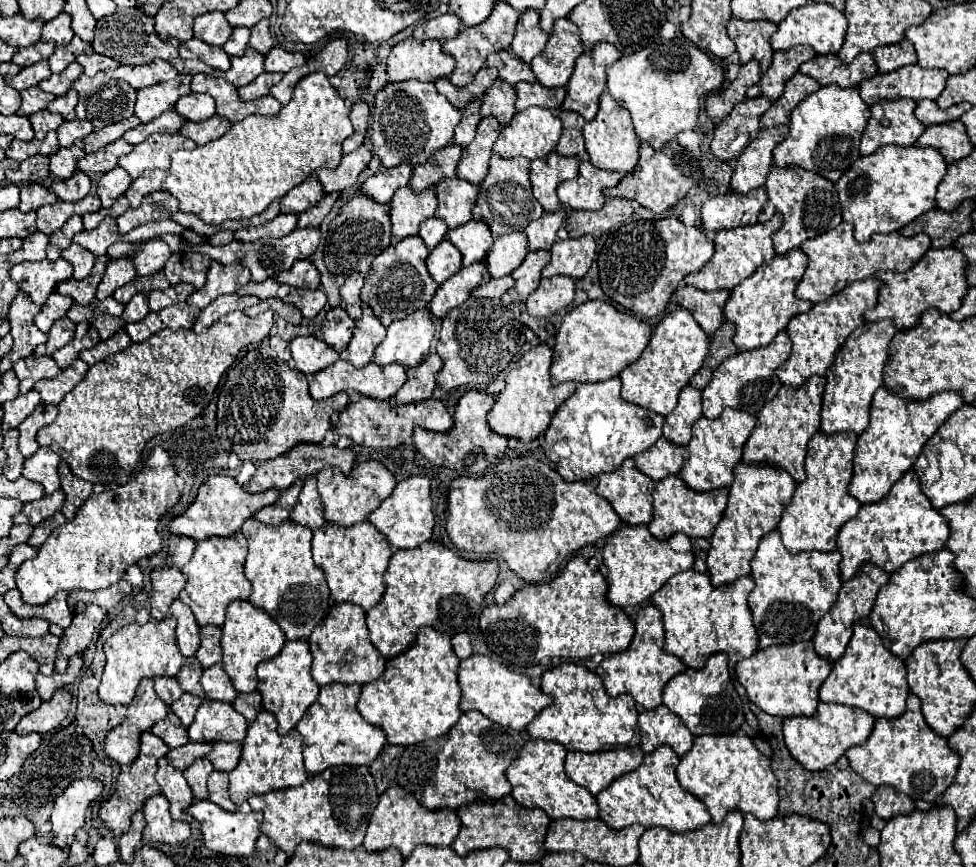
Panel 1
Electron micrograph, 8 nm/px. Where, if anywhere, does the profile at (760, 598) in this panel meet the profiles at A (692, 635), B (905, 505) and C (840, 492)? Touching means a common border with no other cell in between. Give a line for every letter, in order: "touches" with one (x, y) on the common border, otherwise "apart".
A: touches (751, 612)
B: touches (839, 563)
C: touches (799, 551)

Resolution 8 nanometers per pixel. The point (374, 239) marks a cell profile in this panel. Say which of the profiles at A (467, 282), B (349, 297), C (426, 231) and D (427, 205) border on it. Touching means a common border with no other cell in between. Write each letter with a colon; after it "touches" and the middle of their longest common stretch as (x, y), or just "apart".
A: apart
B: touches (357, 273)
C: apart
D: touches (390, 223)

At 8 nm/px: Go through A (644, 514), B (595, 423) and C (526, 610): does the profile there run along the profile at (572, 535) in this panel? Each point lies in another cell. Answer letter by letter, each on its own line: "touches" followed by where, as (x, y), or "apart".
A: touches (607, 501)
B: touches (571, 481)
C: touches (554, 575)

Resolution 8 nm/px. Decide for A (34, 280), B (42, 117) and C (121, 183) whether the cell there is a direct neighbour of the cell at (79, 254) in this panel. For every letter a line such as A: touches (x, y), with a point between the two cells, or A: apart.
A: touches (69, 263)
B: apart
C: apart

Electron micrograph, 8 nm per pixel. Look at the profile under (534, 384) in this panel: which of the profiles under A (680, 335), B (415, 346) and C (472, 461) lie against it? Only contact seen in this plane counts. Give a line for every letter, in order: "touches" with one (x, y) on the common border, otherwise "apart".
A: apart
B: apart
C: touches (494, 429)

